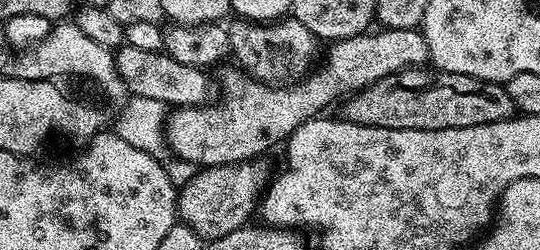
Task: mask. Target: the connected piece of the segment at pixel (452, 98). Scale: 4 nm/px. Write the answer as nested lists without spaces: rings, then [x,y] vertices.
[[[413,68],[382,76],[382,80],[355,91],[343,106],[342,118],[346,122],[378,128],[419,130],[498,124],[498,120],[506,120],[517,113],[514,100],[510,100],[510,92],[506,92],[503,84],[478,80],[465,74],[441,72],[435,68]]]

